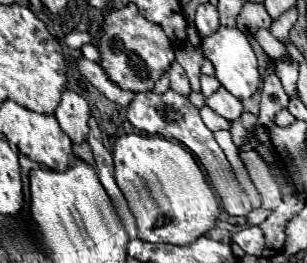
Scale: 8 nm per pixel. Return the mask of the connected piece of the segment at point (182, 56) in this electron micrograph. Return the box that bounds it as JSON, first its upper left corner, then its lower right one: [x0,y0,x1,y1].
[176,23,202,91]

